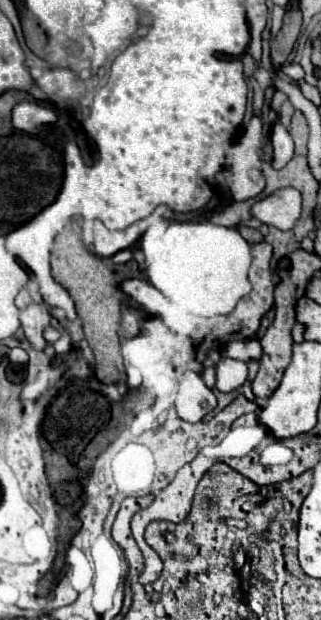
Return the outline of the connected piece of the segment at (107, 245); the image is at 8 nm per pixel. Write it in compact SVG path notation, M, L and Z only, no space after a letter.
M98 220L94 222L94 252L98 254L98 256L112 256L112 254L116 254L118 250L124 250L124 248L130 248L136 240L138 240L138 236L140 236L142 232L138 230L134 230L134 232L110 232L110 230L106 230Z

